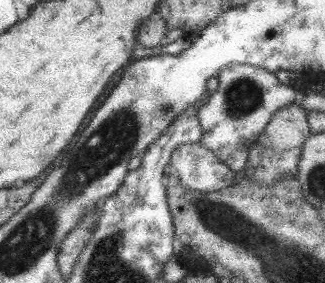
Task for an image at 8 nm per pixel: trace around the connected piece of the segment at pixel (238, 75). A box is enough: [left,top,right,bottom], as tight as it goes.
[200,64,295,172]

